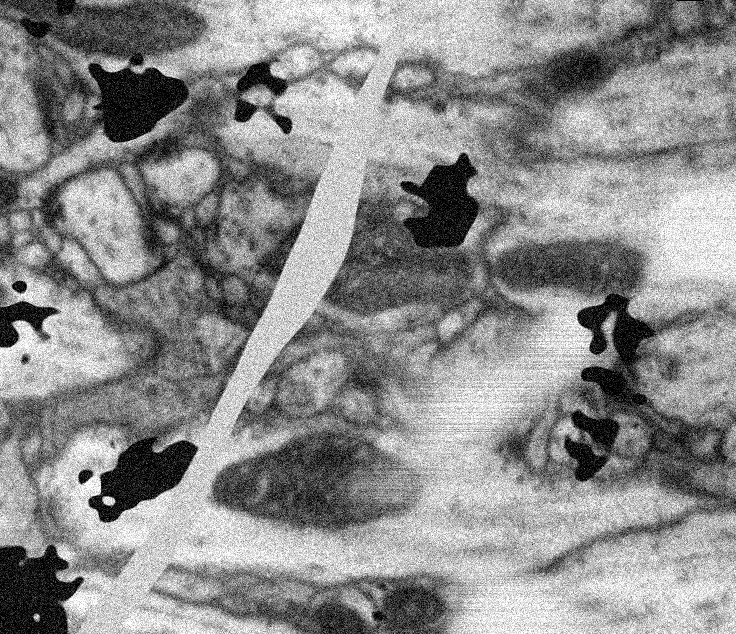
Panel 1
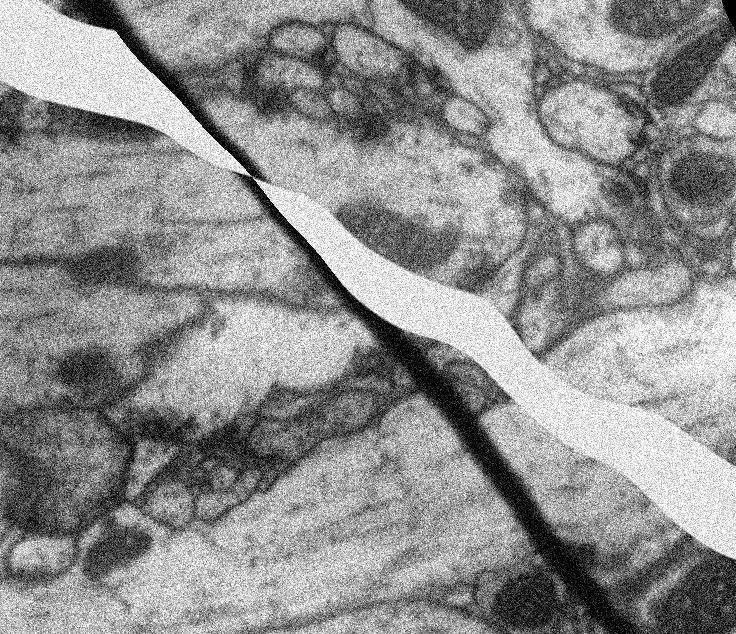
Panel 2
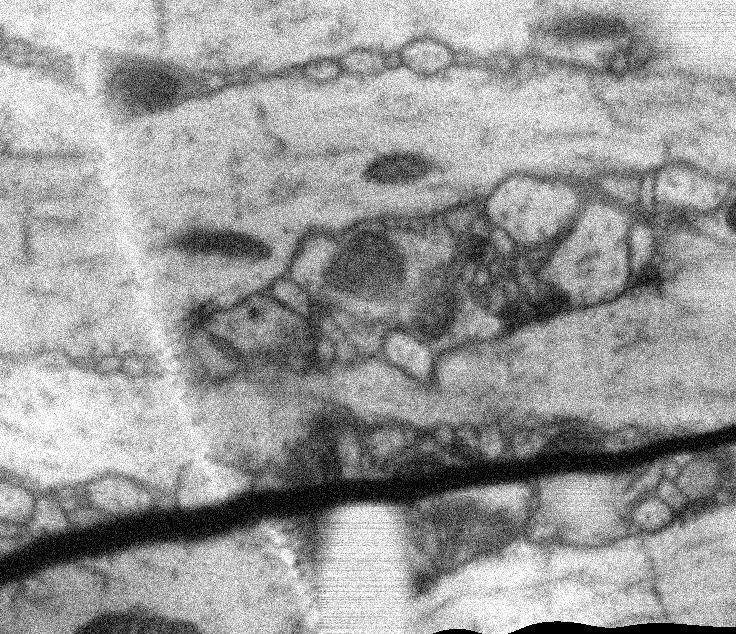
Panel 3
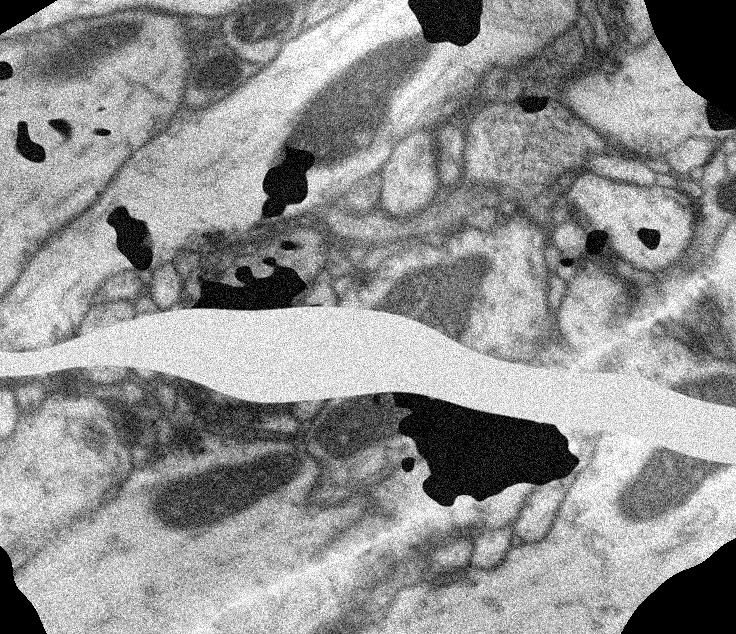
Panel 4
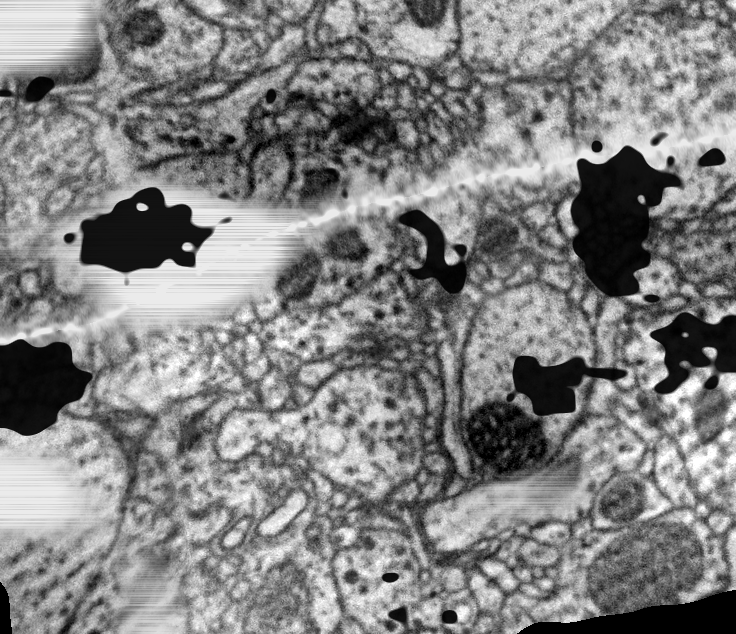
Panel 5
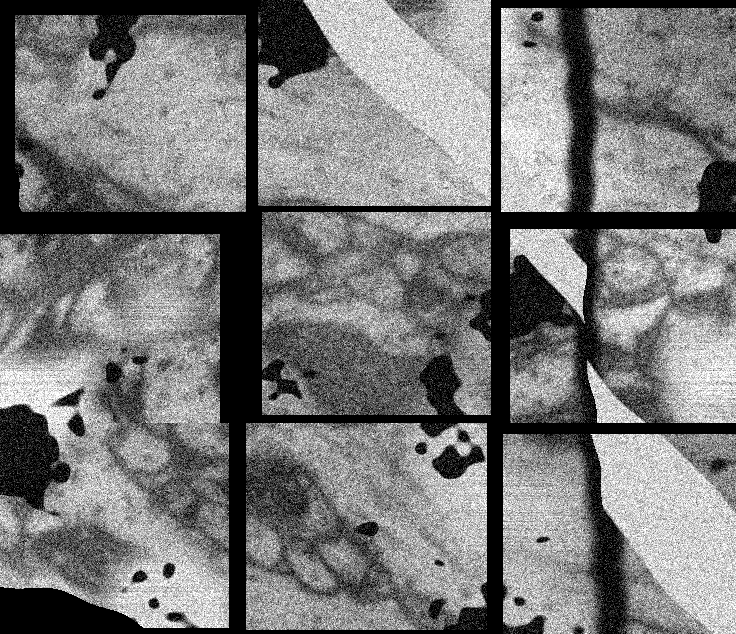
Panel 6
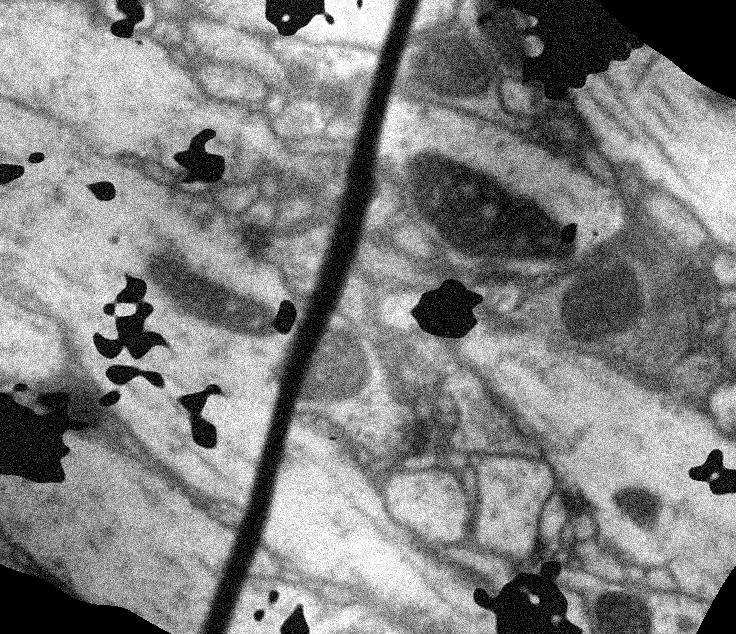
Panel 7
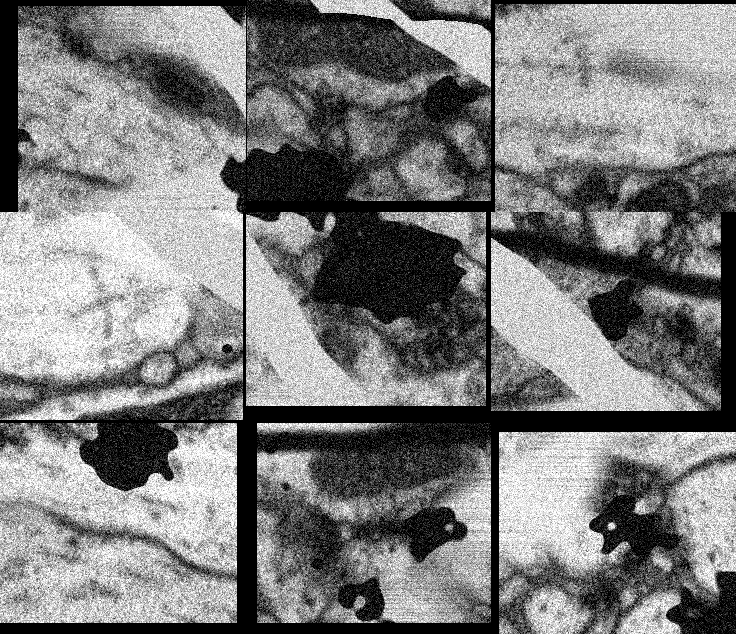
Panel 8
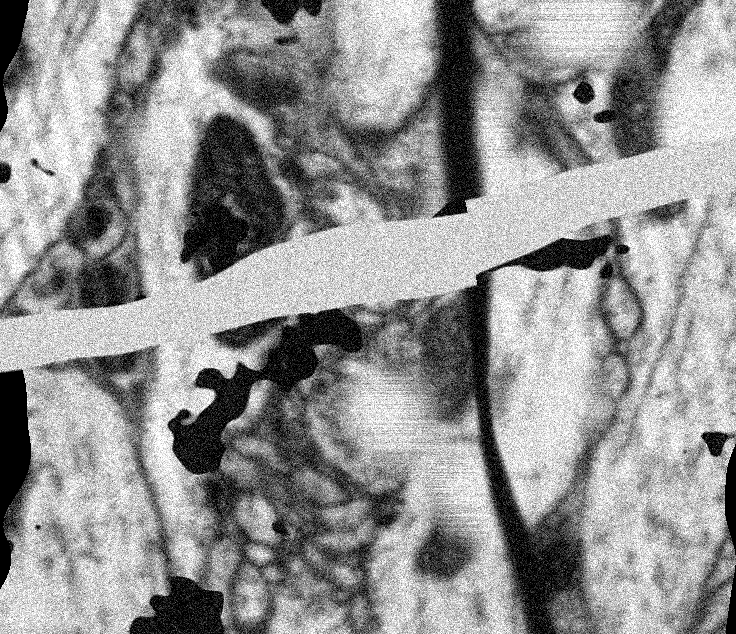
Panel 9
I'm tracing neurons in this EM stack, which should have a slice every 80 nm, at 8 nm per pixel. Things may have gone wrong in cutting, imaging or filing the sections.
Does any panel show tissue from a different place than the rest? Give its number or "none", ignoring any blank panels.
5

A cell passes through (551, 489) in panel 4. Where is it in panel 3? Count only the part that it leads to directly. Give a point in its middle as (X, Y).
(425, 56)

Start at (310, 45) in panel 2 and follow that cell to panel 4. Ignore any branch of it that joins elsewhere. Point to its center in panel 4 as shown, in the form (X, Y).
(491, 546)

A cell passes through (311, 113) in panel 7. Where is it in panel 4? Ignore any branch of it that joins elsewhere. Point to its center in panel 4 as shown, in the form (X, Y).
(167, 285)

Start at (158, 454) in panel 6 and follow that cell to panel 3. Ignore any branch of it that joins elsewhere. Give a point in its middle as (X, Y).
(532, 212)

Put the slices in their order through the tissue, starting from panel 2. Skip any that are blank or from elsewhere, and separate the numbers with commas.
2, 6, 8, 4, 1, 9, 7, 3

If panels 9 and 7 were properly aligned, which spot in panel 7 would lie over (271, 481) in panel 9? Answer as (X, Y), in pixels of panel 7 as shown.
(327, 152)

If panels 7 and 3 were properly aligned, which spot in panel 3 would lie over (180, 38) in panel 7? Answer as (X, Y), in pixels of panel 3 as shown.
(60, 504)

